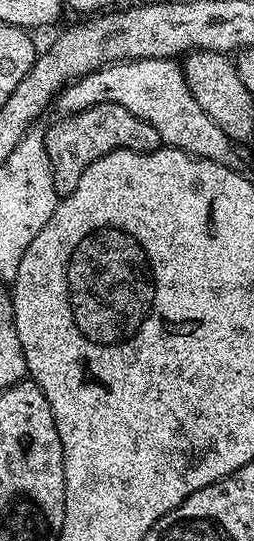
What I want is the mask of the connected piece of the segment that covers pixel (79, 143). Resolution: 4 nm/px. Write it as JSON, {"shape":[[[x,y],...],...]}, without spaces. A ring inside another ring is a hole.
{"shape":[[[104,101],[98,105],[92,105],[82,113],[70,113],[60,118],[49,130],[44,130],[45,150],[47,159],[51,163],[53,182],[58,194],[64,195],[75,191],[79,187],[79,179],[83,179],[83,171],[95,163],[95,159],[103,159],[116,149],[130,149],[140,153],[150,153],[162,148],[163,142],[159,131],[151,127],[143,119],[131,115],[127,107],[119,103]]]}

